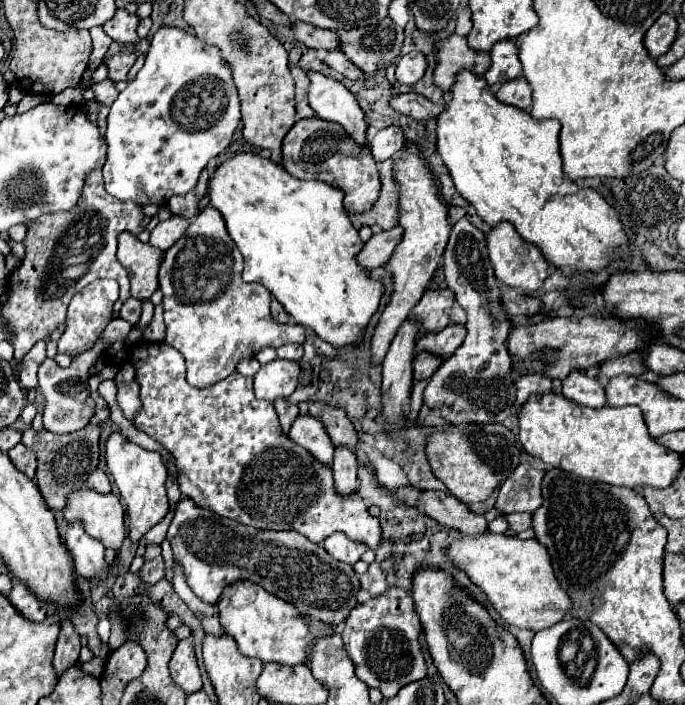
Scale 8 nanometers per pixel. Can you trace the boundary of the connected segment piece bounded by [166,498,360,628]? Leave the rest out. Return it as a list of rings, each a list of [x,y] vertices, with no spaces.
[[[184,498],[178,502],[166,538],[172,544],[174,558],[184,566],[188,586],[204,602],[216,604],[222,588],[242,578],[260,584],[278,598],[292,602],[300,614],[318,618],[332,628],[340,626],[350,610],[358,606],[356,592],[360,590],[360,582],[352,566],[334,560],[324,546],[310,542],[298,532],[248,528]]]

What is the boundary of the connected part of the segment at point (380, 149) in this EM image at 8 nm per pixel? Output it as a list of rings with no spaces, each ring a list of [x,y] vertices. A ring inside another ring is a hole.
[[[388,126],[388,128],[378,130],[378,134],[372,138],[370,152],[376,162],[382,162],[382,160],[392,158],[398,150],[402,150],[404,144],[406,142],[404,142],[402,130],[398,126]]]

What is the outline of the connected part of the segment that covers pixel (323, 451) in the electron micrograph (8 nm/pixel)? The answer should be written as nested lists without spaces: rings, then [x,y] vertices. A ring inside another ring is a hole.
[[[308,414],[298,416],[288,432],[288,438],[292,438],[292,442],[296,442],[298,446],[304,446],[320,464],[328,468],[332,466],[334,444],[318,418],[312,418]]]

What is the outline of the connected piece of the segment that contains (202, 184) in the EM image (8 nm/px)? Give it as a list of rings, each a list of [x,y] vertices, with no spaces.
[[[204,170],[200,174],[200,182],[194,186],[194,190],[190,190],[188,194],[184,196],[172,196],[168,200],[168,208],[172,214],[176,216],[182,216],[182,218],[188,218],[192,220],[200,210],[198,210],[198,202],[204,198],[206,194],[206,188],[208,188],[208,170]]]

